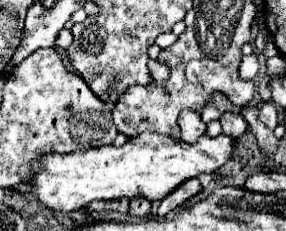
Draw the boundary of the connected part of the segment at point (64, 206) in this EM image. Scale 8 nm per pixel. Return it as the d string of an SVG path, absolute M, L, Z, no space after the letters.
M146 131L138 137L130 137L122 147L106 145L78 153L68 153L66 157L50 155L46 157L46 161L42 161L44 171L38 173L38 177L34 177L30 185L36 187L36 197L46 207L64 213L82 209L96 199L146 197L148 201L162 201L184 181L194 179L202 173L220 171L230 159L236 143L236 137L224 133L214 139L202 135L194 143L184 143L174 137Z

